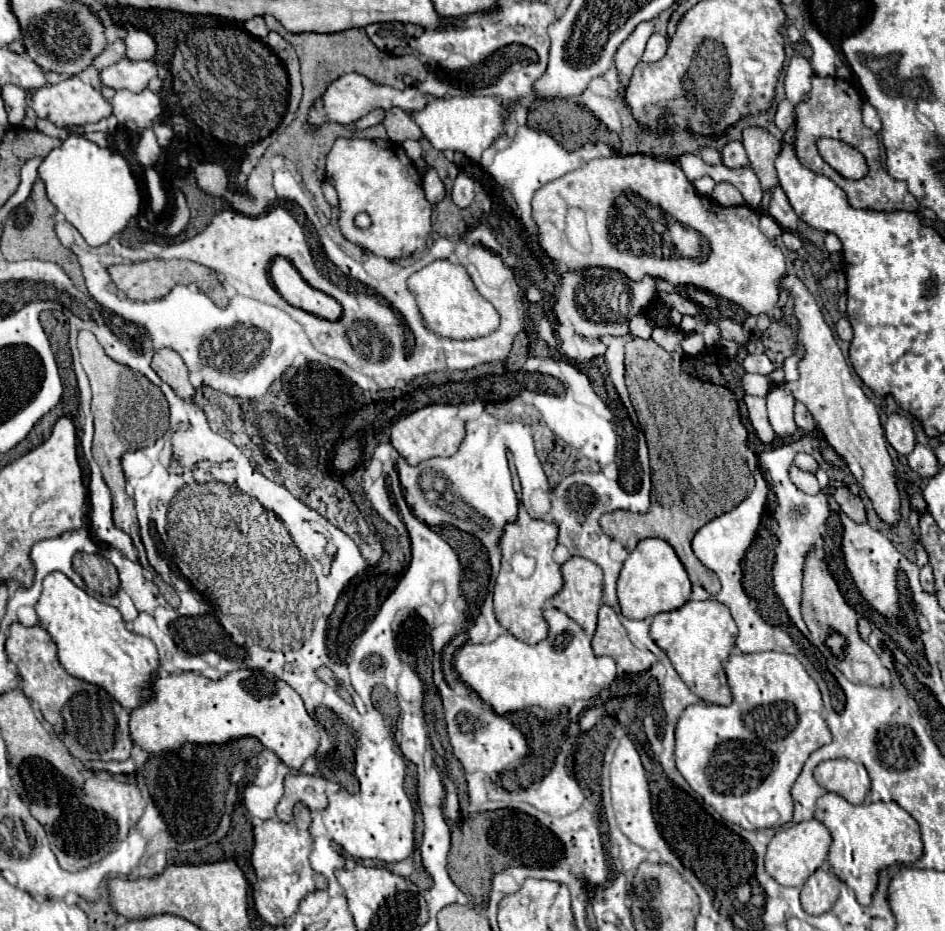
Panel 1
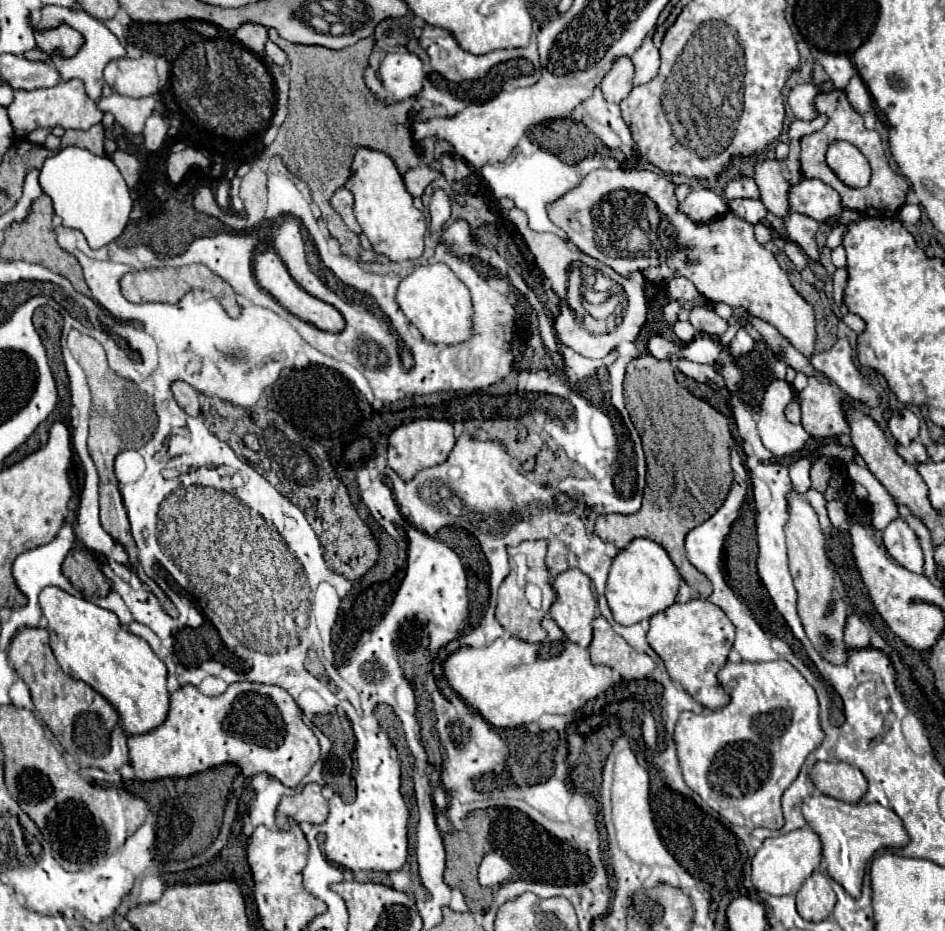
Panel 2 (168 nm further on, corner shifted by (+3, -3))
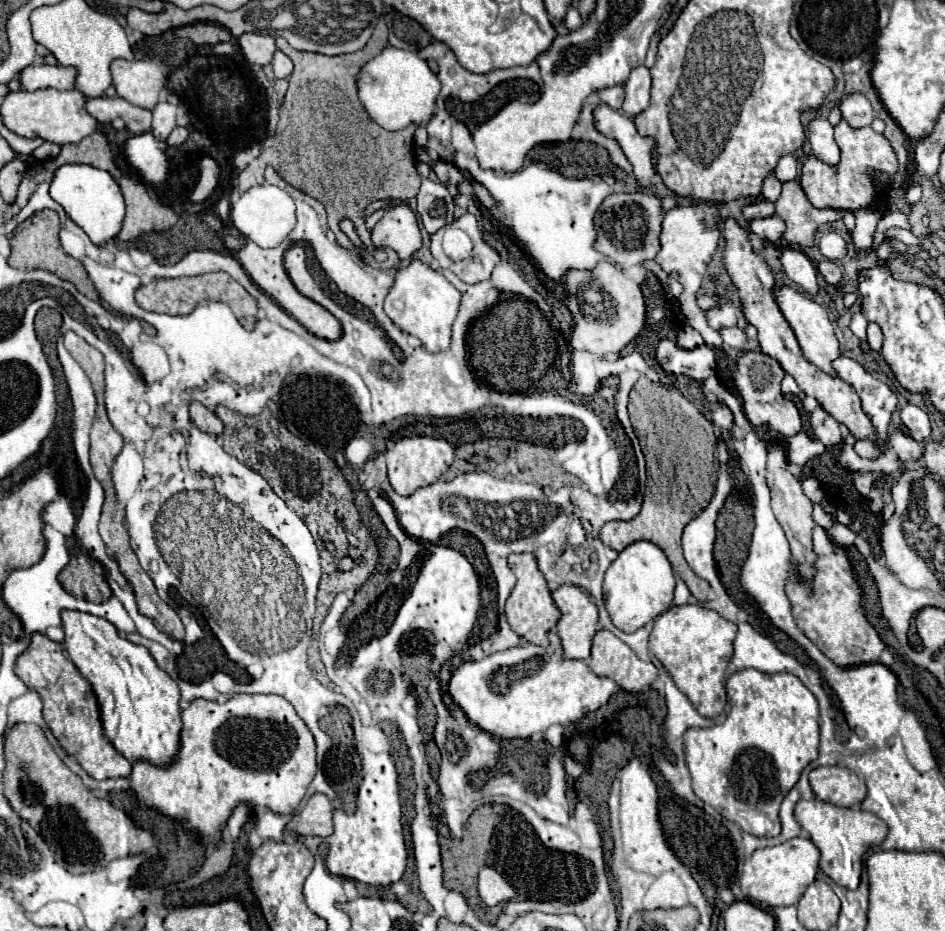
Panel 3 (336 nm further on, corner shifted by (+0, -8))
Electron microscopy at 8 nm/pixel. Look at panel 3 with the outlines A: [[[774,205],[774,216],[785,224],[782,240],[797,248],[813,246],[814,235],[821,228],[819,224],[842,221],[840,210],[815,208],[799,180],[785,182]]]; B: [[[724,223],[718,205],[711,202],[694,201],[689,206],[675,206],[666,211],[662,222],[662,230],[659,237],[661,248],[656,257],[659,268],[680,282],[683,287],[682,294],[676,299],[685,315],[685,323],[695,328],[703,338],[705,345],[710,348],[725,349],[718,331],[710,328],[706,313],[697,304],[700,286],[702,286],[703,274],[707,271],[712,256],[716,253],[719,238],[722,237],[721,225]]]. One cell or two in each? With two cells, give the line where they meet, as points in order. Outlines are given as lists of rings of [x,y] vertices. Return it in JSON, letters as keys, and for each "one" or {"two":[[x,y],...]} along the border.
{"A":"one","B":"one"}

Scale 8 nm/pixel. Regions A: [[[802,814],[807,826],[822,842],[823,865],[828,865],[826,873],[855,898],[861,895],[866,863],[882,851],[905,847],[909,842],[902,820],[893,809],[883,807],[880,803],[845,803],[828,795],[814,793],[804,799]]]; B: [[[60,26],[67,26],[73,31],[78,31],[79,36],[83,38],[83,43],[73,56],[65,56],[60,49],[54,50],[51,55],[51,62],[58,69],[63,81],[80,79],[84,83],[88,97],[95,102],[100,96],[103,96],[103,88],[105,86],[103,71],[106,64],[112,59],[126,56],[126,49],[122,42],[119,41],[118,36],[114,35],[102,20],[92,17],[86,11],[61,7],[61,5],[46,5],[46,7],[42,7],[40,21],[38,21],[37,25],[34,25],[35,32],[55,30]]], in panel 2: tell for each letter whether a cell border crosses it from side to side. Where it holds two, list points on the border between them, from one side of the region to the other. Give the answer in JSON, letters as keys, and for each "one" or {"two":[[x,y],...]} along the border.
{"A":"one","B":"one"}

